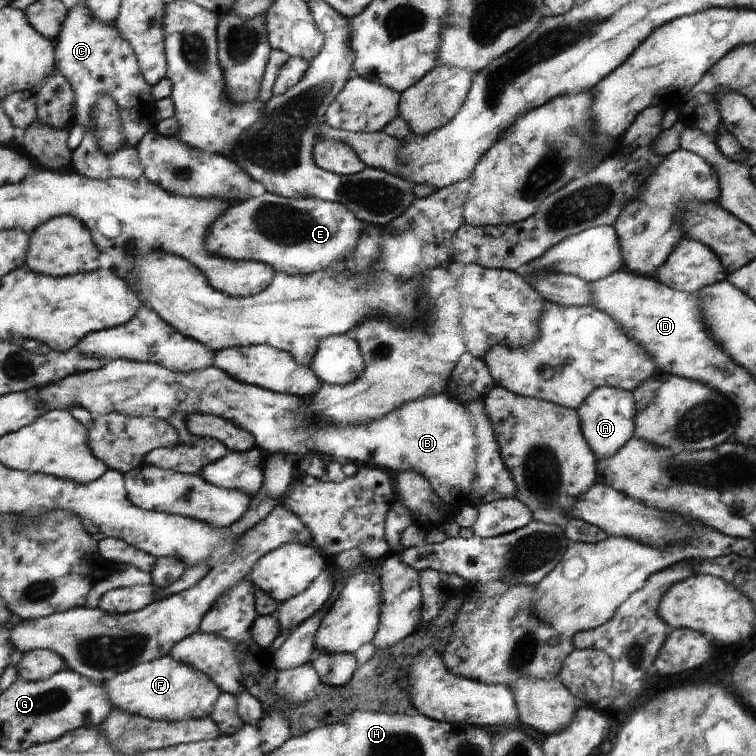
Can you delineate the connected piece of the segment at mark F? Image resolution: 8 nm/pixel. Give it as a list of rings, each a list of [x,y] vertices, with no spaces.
[[[170,654],[156,661],[135,665],[102,683],[111,706],[128,715],[142,716],[152,721],[177,722],[209,717],[222,691],[210,676],[174,659]]]

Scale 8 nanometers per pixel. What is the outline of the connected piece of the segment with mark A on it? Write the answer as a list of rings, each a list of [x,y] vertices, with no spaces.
[[[615,387],[595,389],[578,408],[583,436],[598,459],[612,457],[634,437],[636,406],[630,391]]]

